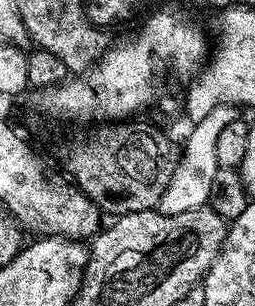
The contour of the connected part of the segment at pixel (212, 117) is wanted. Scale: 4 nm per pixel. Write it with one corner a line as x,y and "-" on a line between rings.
218,105
208,112
203,120
193,123
185,144
182,144
176,170
156,207
162,214
180,215
181,212
194,211
209,203
213,177
220,168
216,158
216,139
225,125
237,121
237,118
235,107

